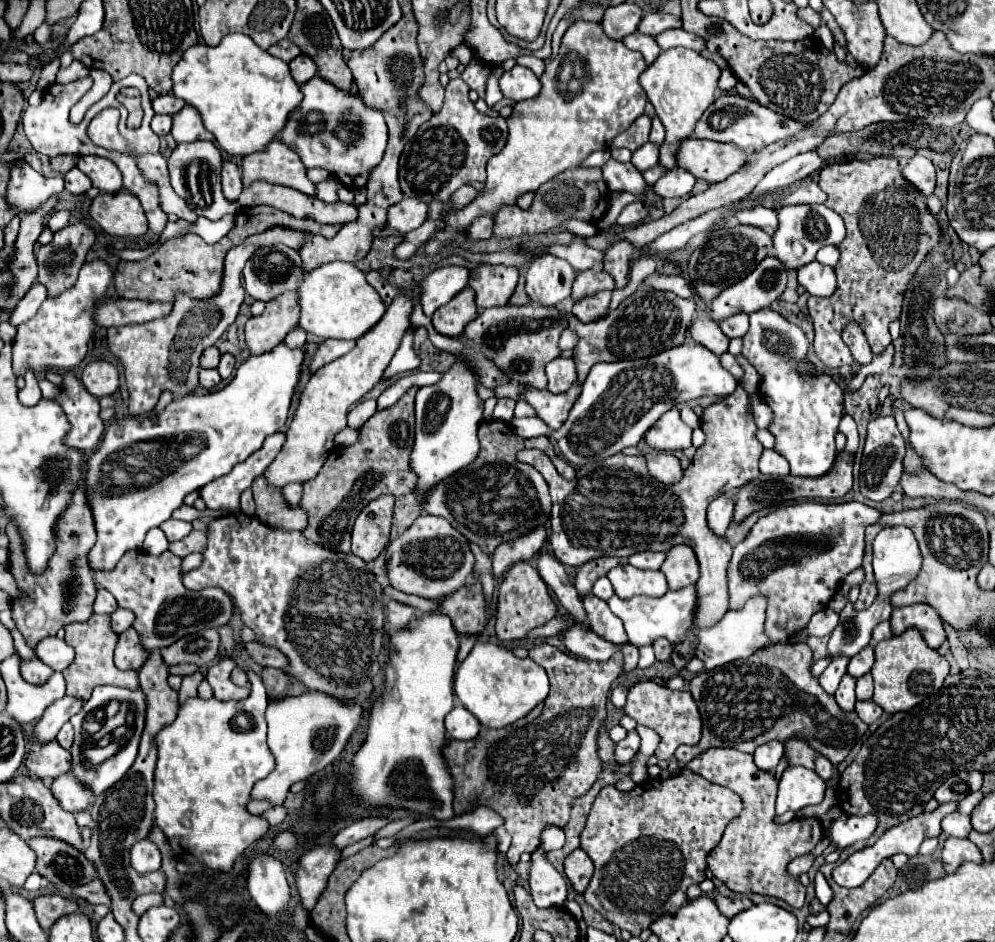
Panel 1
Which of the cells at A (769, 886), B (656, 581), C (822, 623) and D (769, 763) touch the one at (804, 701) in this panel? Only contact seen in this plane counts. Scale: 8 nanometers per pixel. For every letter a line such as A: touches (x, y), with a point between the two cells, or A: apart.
A: touches (719, 746)
B: apart
C: touches (796, 641)
D: touches (767, 742)

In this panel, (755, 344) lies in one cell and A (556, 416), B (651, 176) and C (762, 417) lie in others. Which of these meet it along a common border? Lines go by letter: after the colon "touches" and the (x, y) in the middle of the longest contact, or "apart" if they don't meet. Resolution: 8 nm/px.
A: apart
B: apart
C: touches (770, 407)

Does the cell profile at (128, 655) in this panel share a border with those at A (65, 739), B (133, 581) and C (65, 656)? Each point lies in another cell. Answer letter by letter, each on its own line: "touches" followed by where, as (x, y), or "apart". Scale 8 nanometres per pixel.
A: apart
B: touches (139, 639)
C: apart

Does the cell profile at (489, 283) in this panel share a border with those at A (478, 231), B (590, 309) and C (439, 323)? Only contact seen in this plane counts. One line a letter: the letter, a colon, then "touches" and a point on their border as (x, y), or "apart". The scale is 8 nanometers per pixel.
A: apart
B: apart
C: touches (474, 295)

